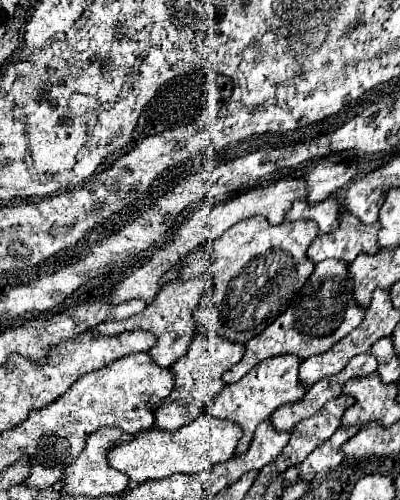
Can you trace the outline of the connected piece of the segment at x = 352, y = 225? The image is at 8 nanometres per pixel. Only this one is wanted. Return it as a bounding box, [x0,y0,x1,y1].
[308,211,380,263]

